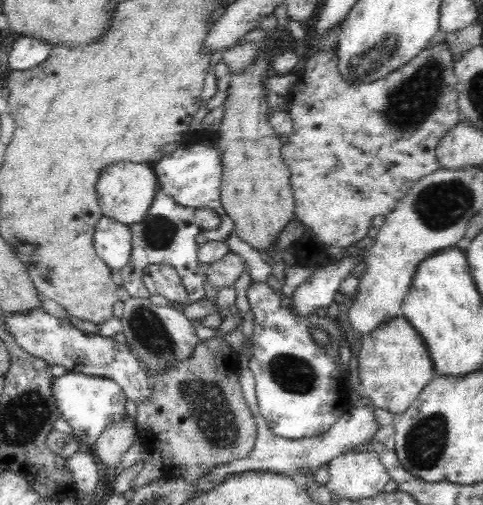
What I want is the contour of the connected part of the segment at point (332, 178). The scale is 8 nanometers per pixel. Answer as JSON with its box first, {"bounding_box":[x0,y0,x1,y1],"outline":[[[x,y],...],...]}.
{"bounding_box":[280,42,460,268],"outline":[[[442,42],[435,46],[427,46],[425,50],[408,64],[400,67],[398,70],[392,71],[389,75],[383,76],[382,79],[375,80],[369,84],[351,84],[347,82],[339,73],[339,65],[336,64],[336,49],[332,48],[327,51],[314,50],[309,52],[302,59],[303,70],[299,72],[298,80],[294,84],[288,95],[290,103],[289,116],[292,118],[292,129],[289,134],[283,138],[283,144],[280,150],[284,163],[290,170],[290,185],[295,200],[295,219],[303,223],[304,235],[295,242],[292,249],[294,254],[294,264],[303,266],[303,268],[324,267],[328,264],[339,263],[347,257],[345,248],[353,246],[355,242],[359,242],[361,238],[367,236],[367,230],[371,226],[373,218],[377,214],[387,216],[390,211],[397,209],[399,202],[406,196],[407,192],[417,180],[425,176],[433,174],[440,168],[436,157],[436,148],[439,141],[446,135],[451,128],[455,128],[459,122],[460,112],[458,109],[458,78],[454,73],[455,58],[452,57],[451,51],[447,43]]]}

